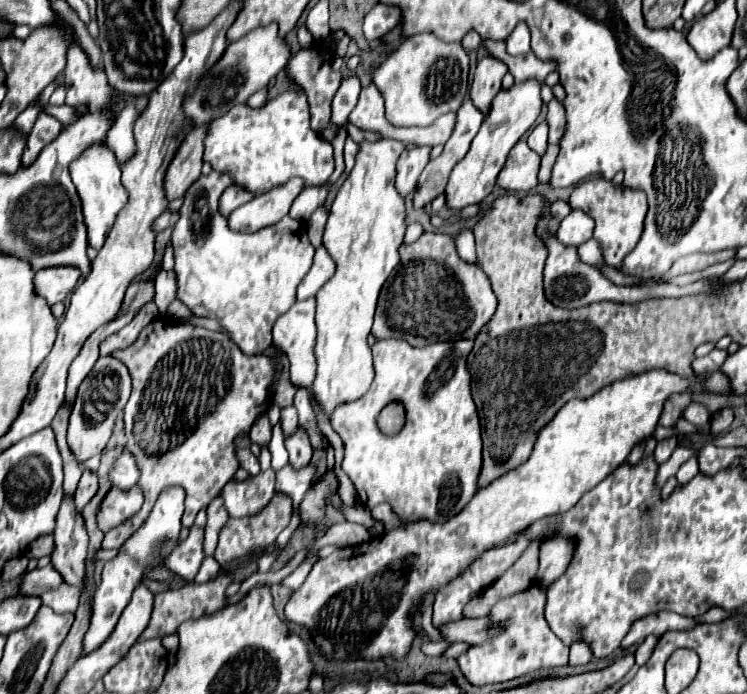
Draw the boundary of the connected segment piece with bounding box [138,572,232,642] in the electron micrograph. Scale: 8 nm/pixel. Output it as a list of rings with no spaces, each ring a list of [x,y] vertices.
[[[220,572],[220,576],[212,582],[206,582],[206,584],[186,584],[182,588],[170,588],[166,592],[160,592],[156,594],[156,600],[154,600],[154,612],[152,612],[152,618],[150,618],[150,624],[148,628],[144,630],[144,634],[138,638],[138,642],[142,640],[148,640],[148,638],[162,638],[166,634],[174,634],[176,628],[184,622],[184,620],[190,620],[190,618],[200,618],[208,612],[216,612],[224,606],[226,602],[226,596],[224,596],[224,590],[230,586],[232,578],[224,572]]]

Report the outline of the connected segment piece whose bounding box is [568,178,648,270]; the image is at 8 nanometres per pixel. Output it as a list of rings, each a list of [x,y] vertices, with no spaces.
[[[592,178],[574,188],[568,204],[572,206],[572,210],[582,210],[594,218],[594,222],[596,222],[594,238],[602,246],[604,260],[608,266],[620,270],[624,256],[634,250],[634,246],[638,244],[642,230],[644,230],[644,218],[646,218],[646,210],[648,210],[644,192],[630,190],[628,186],[616,188],[612,182],[608,182],[604,178]]]

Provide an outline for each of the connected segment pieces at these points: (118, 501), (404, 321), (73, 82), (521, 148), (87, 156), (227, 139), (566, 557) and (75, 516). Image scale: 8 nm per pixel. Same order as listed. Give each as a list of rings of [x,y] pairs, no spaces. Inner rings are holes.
[[[140,486],[128,490],[112,488],[100,506],[98,528],[102,532],[108,532],[110,528],[124,524],[124,520],[130,520],[142,508],[142,502],[144,502],[144,494]]]
[[[430,232],[400,248],[400,266],[382,286],[372,334],[376,338],[402,338],[414,348],[462,338],[474,340],[494,312],[496,296],[484,270],[464,262],[450,236]]]
[[[72,44],[68,52],[66,76],[66,104],[88,104],[90,112],[110,104],[114,90],[108,86],[106,72],[94,70],[80,44]]]
[[[520,140],[520,144],[508,154],[496,184],[506,192],[530,192],[538,184],[538,168],[540,156],[528,148],[526,140]]]
[[[94,144],[82,152],[78,160],[70,164],[70,176],[72,182],[76,184],[76,192],[82,200],[82,214],[84,214],[84,224],[88,230],[88,244],[96,250],[104,246],[104,240],[116,222],[118,212],[124,208],[128,202],[128,192],[120,184],[120,164],[112,150],[106,144]]]
[[[294,90],[276,96],[272,102],[268,102],[266,106],[262,106],[258,110],[252,110],[246,104],[238,104],[222,118],[212,120],[208,136],[206,136],[204,158],[212,166],[212,170],[228,172],[236,184],[242,184],[254,196],[268,192],[270,188],[290,180],[292,176],[302,176],[302,180],[308,186],[324,184],[334,172],[332,146],[328,142],[320,140],[318,134],[310,128],[310,114],[308,114],[306,96],[304,96],[304,92],[294,92]]]
[[[554,536],[548,538],[540,544],[540,568],[536,574],[536,580],[542,584],[552,584],[554,580],[558,580],[570,560],[572,560],[572,552],[574,552],[574,538],[570,536]]]
[[[64,498],[54,530],[54,550],[50,554],[52,566],[60,572],[66,584],[82,588],[86,574],[88,534],[84,530],[84,518],[76,512],[74,500]]]

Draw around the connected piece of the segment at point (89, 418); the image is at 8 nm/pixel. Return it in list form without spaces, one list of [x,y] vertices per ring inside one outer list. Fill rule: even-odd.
[[[114,356],[98,358],[98,362],[94,364],[90,374],[84,378],[84,382],[78,388],[76,404],[68,426],[68,448],[76,456],[78,466],[84,466],[88,458],[100,454],[106,448],[114,420],[124,410],[128,396],[130,396],[130,374],[126,366],[118,362]]]

